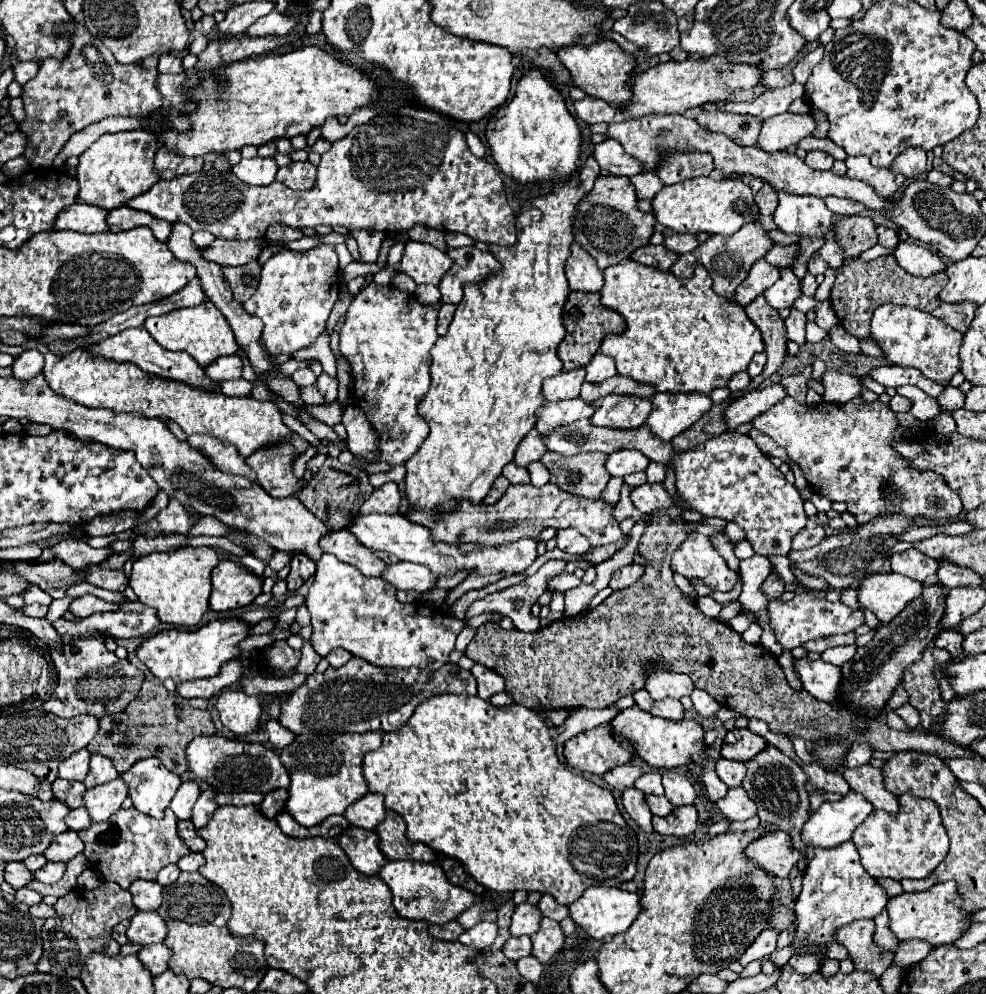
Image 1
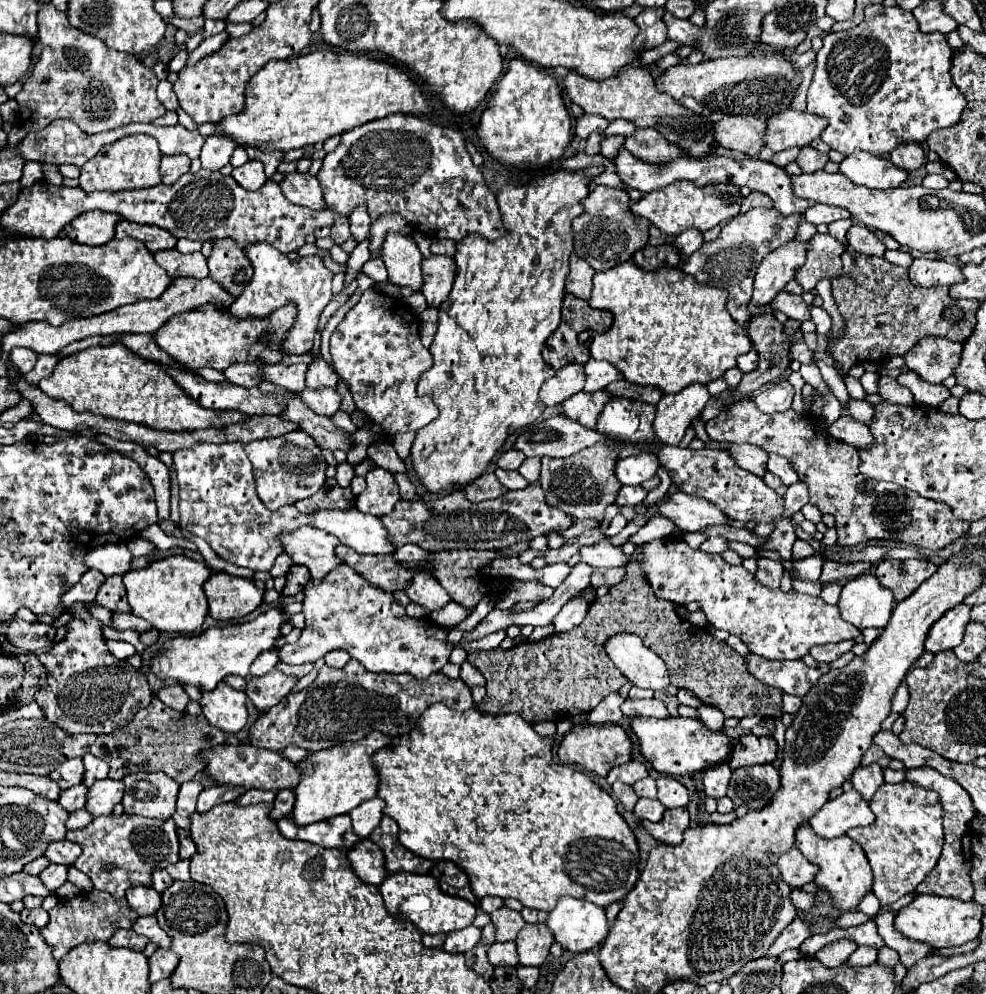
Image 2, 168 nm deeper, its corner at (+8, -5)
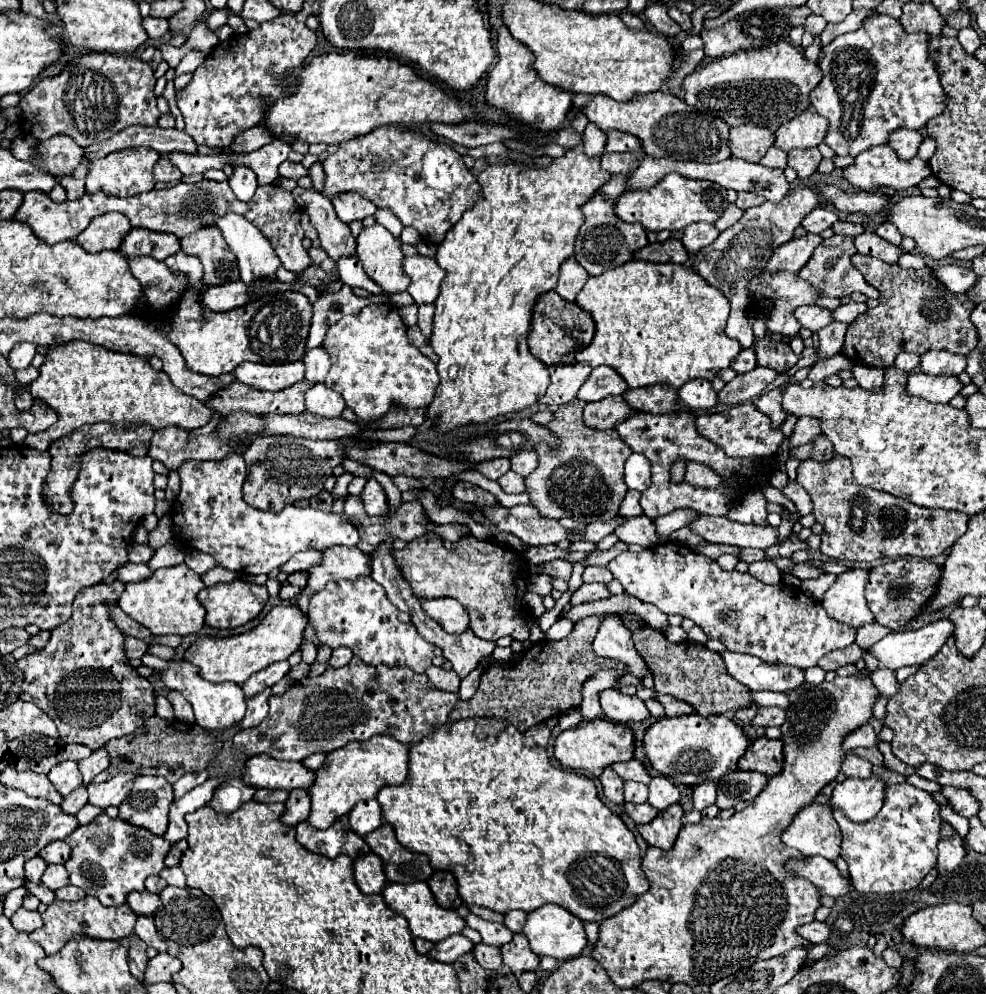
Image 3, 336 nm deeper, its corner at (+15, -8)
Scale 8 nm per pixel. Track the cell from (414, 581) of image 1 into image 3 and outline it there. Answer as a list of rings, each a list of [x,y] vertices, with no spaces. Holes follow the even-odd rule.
[[[436,598],[436,600],[420,600],[422,608],[434,618],[446,632],[462,634],[470,628],[468,610],[454,598]]]

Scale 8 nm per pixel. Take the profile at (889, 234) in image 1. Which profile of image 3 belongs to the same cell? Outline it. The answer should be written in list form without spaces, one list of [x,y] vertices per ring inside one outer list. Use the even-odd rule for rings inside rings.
[[[882,222],[882,224],[876,228],[876,234],[882,236],[884,240],[888,240],[890,244],[896,244],[896,246],[898,246],[898,244],[902,242],[902,238],[904,238],[892,222]]]

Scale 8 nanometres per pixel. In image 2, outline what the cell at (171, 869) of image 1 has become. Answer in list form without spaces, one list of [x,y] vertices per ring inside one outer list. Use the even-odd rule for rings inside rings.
[[[159,869],[159,871],[153,873],[153,885],[151,885],[151,887],[153,887],[155,891],[161,893],[161,891],[165,891],[171,883],[173,883],[173,879],[169,877],[169,873],[167,873],[165,869]]]

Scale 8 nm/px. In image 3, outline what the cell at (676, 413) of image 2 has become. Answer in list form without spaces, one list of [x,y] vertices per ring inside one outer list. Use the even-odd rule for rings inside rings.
[[[696,378],[678,388],[678,396],[684,400],[684,404],[688,404],[690,410],[710,410],[718,404],[718,392],[704,378]]]

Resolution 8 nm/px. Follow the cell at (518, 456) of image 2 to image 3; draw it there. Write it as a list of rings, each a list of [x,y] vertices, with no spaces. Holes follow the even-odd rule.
[[[496,458],[496,460],[488,460],[488,462],[480,462],[476,466],[476,470],[490,480],[498,480],[502,474],[506,474],[510,470],[510,458]]]

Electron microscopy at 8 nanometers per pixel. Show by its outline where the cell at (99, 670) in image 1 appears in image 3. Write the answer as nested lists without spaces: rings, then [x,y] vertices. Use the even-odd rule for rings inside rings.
[[[114,580],[112,584],[96,584],[84,588],[74,600],[74,614],[72,618],[50,632],[48,644],[34,652],[26,654],[16,662],[18,670],[24,674],[20,700],[36,702],[38,708],[48,712],[58,726],[60,740],[68,744],[84,744],[90,750],[98,750],[106,742],[114,738],[122,738],[134,732],[138,726],[144,724],[150,716],[154,716],[156,702],[154,702],[154,688],[152,684],[142,678],[128,662],[124,652],[124,634],[110,618],[110,606],[118,604],[120,594],[124,592],[124,582]]]

